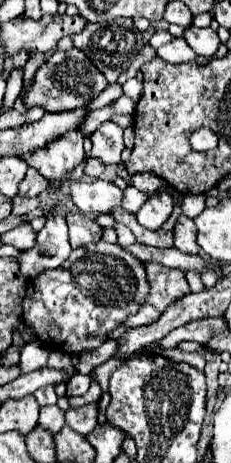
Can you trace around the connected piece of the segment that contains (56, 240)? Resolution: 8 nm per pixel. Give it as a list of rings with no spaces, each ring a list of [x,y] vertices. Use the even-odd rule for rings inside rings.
[[[50,212],[44,228],[38,232],[36,246],[20,254],[20,270],[26,278],[34,278],[48,268],[58,268],[70,256],[70,250],[64,216]]]

